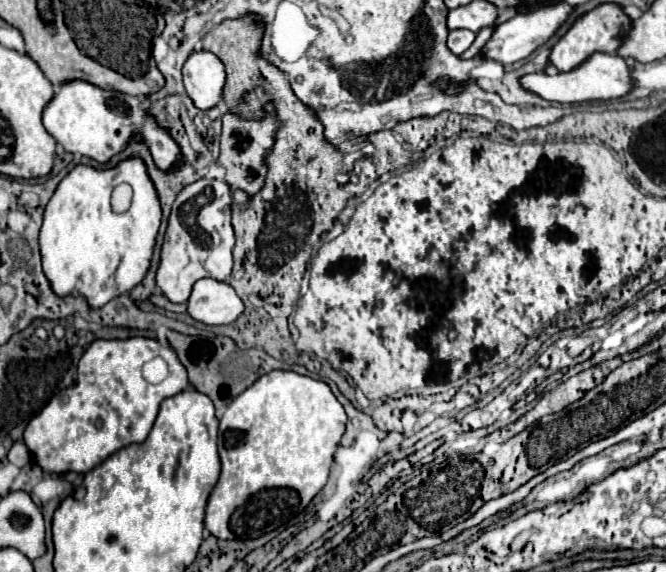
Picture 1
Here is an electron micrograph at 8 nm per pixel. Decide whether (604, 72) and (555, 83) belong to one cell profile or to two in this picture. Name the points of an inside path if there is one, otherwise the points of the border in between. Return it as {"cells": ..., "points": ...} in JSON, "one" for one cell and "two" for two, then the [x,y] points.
{"cells":"one","points":[[582,83]]}

